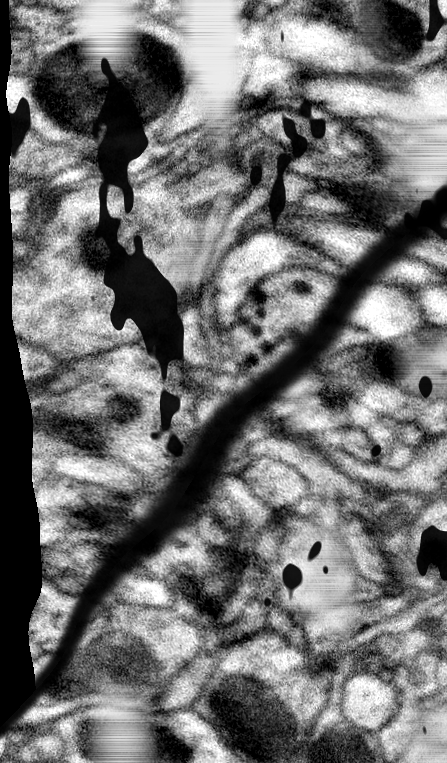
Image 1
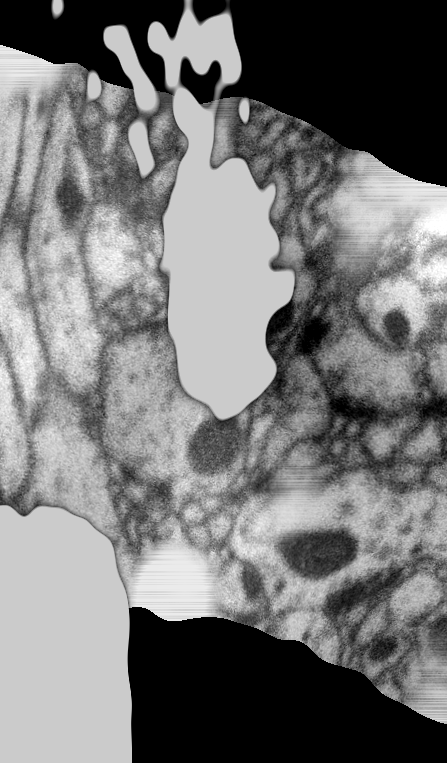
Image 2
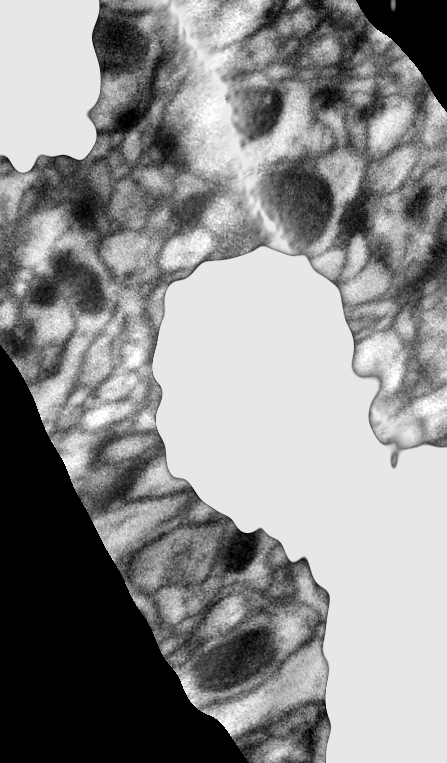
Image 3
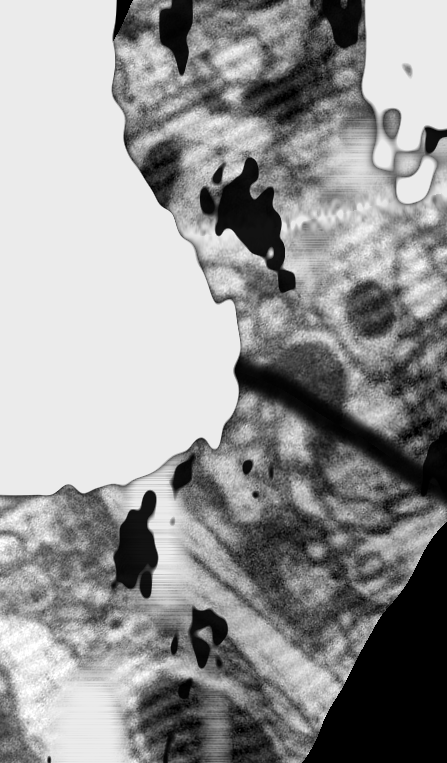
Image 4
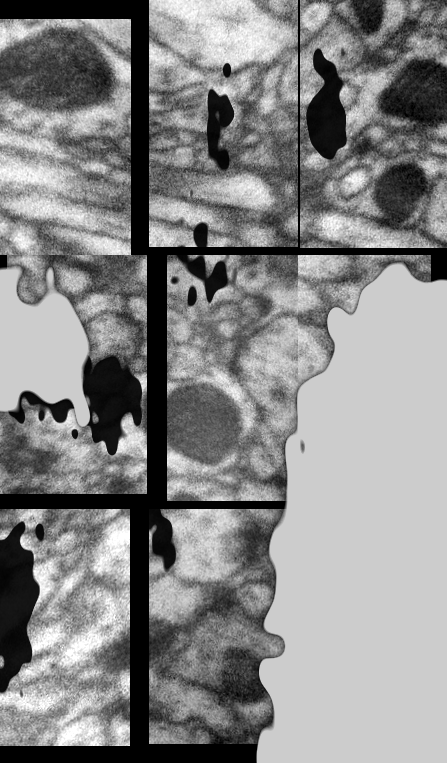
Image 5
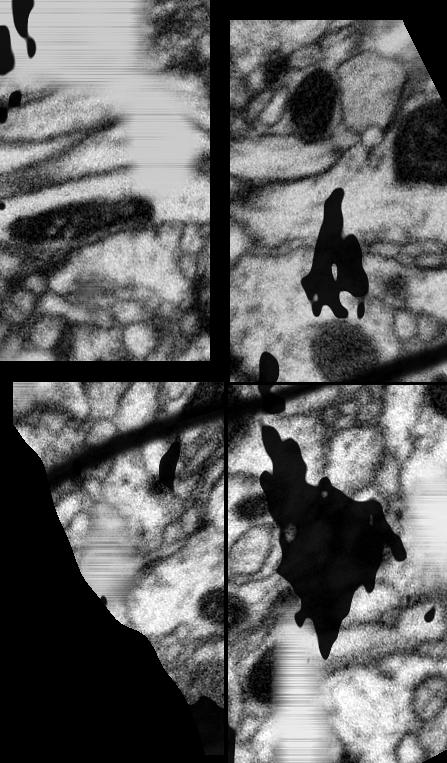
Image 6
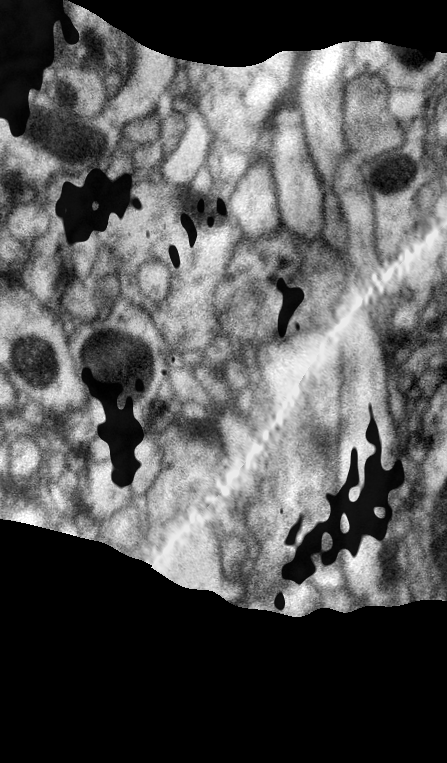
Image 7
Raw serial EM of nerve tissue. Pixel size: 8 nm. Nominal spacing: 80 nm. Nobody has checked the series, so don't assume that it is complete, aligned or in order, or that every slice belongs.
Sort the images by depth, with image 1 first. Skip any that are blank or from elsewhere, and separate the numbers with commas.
1, 3, 7, 4, 5, 2, 6

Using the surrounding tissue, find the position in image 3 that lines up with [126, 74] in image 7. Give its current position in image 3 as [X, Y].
[45, 370]

